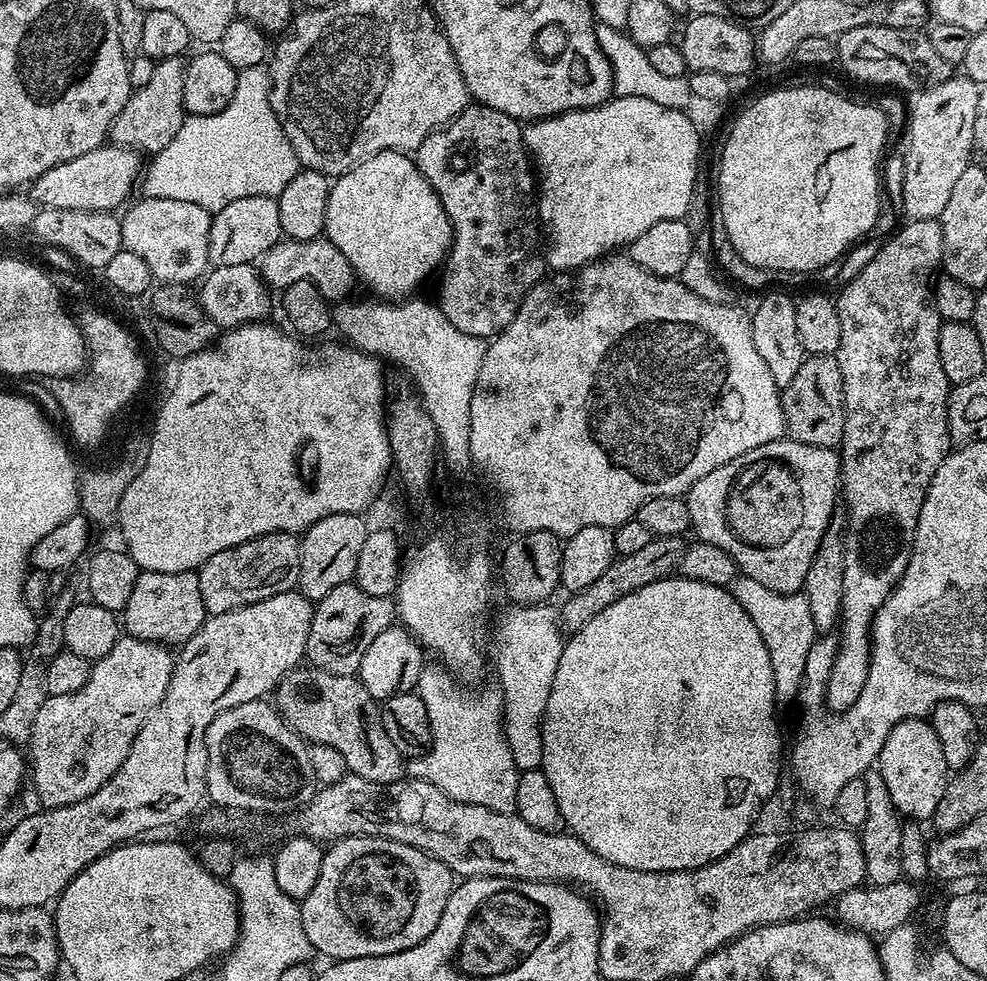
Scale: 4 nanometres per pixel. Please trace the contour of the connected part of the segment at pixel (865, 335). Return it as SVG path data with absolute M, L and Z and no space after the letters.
M939 219L935 220L908 220L905 228L897 236L892 236L881 243L878 254L874 255L869 263L861 270L852 281L845 283L840 289L840 296L835 297L838 310L838 322L842 325L842 342L835 354L835 363L841 371L844 383L844 410L845 426L844 436L840 440L838 455L840 457L840 482L842 485L842 500L848 503L848 529L843 529L844 542L844 573L842 574L842 602L840 603L840 619L838 621L838 643L836 657L830 666L830 674L824 691L824 707L830 712L845 712L858 702L858 694L862 694L862 686L866 686L868 667L872 661L872 620L876 612L886 602L886 598L896 589L896 584L908 565L912 553L912 539L918 526L918 514L922 510L922 502L928 493L930 482L934 474L938 474L938 466L942 462L954 441L948 433L948 394L950 385L946 378L946 370L942 370L942 360L938 358L938 334L942 323L936 301L934 299L934 277L941 267L942 258L942 226Z

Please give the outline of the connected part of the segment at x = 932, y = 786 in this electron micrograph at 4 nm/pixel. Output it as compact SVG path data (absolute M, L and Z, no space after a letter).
M909 718L890 730L880 751L878 771L901 817L912 822L931 821L946 791L950 769L946 766L946 754L942 754L942 742L938 742L938 734L934 734L927 719Z

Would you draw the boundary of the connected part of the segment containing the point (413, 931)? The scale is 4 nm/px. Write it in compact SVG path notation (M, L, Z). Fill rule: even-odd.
M346 836L342 840L335 841L325 851L322 874L318 874L318 882L314 882L314 890L310 890L310 894L306 894L306 898L299 901L302 930L306 930L306 938L311 942L313 949L317 953L321 952L322 955L329 956L327 959L332 962L366 958L367 956L398 954L418 946L435 930L442 918L442 910L446 910L446 902L452 897L453 887L454 873L442 861L436 860L428 852L418 850L414 846L406 846L397 840L387 840L381 836Z

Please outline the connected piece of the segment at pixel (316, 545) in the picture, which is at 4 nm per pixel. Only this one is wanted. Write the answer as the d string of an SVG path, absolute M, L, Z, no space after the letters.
M355 512L330 514L299 537L300 582L298 591L313 602L326 598L330 590L349 583L355 577L358 554L362 554L362 542L366 542L370 528L364 525L363 515Z

